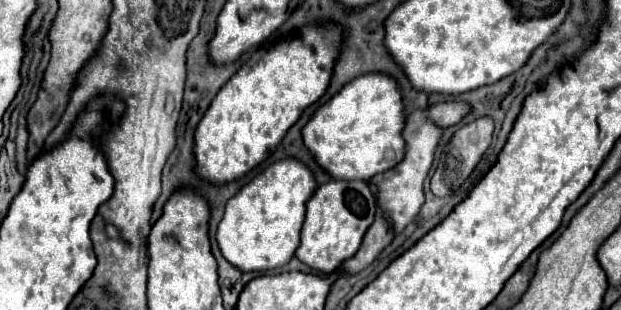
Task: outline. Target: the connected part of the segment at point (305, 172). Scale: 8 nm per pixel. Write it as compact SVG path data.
M296 159L276 161L246 183L228 203L216 231L216 241L224 259L240 271L260 271L286 265L300 243L306 201L316 189L316 181L306 165Z

